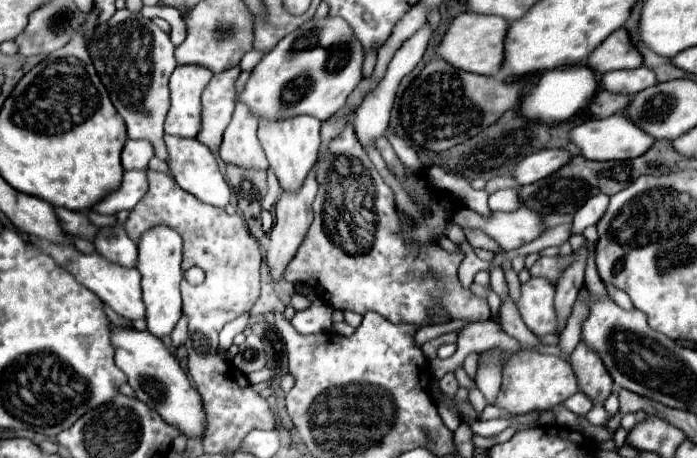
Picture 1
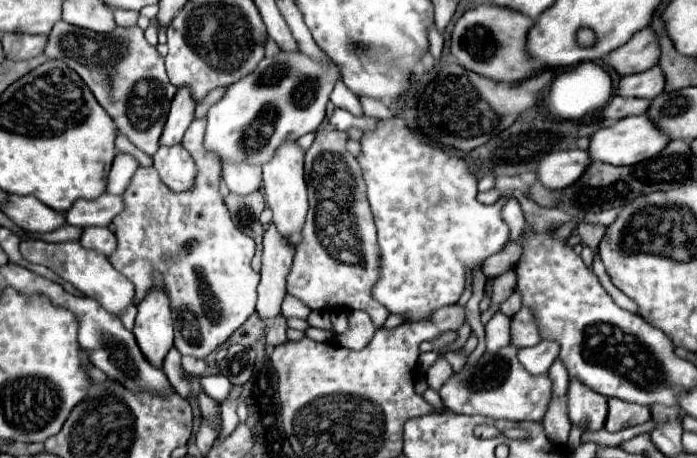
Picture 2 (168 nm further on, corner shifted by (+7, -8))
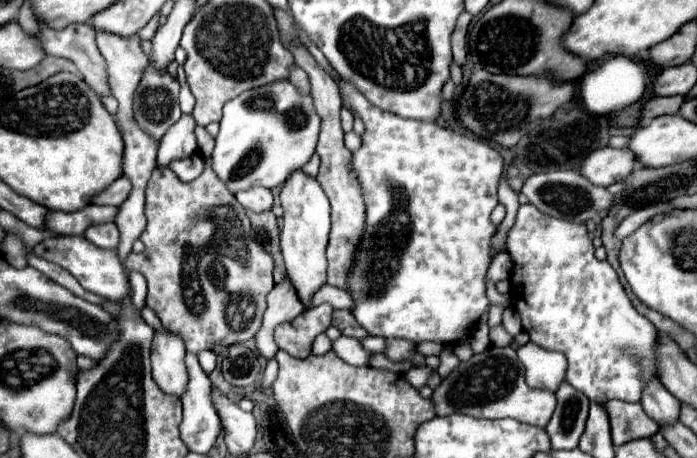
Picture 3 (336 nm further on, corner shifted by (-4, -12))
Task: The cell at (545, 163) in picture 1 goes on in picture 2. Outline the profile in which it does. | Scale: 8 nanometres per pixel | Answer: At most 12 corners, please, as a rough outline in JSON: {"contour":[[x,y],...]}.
{"contour":[[588,150],[550,152],[536,176],[548,188],[576,184],[592,164]]}

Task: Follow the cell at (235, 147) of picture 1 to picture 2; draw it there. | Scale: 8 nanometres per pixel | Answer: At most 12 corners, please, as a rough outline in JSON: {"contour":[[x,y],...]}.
{"contour":[[224,164],[222,176],[232,194],[260,188],[262,170]]}

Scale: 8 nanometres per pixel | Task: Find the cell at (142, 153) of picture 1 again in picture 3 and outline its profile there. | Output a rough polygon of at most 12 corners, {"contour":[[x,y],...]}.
{"contour":[[121,176],[93,204],[119,206],[131,192],[131,180]]}

